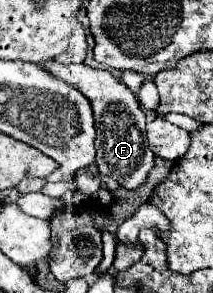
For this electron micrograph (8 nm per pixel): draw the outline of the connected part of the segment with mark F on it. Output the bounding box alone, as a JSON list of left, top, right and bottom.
[45,60,155,190]

